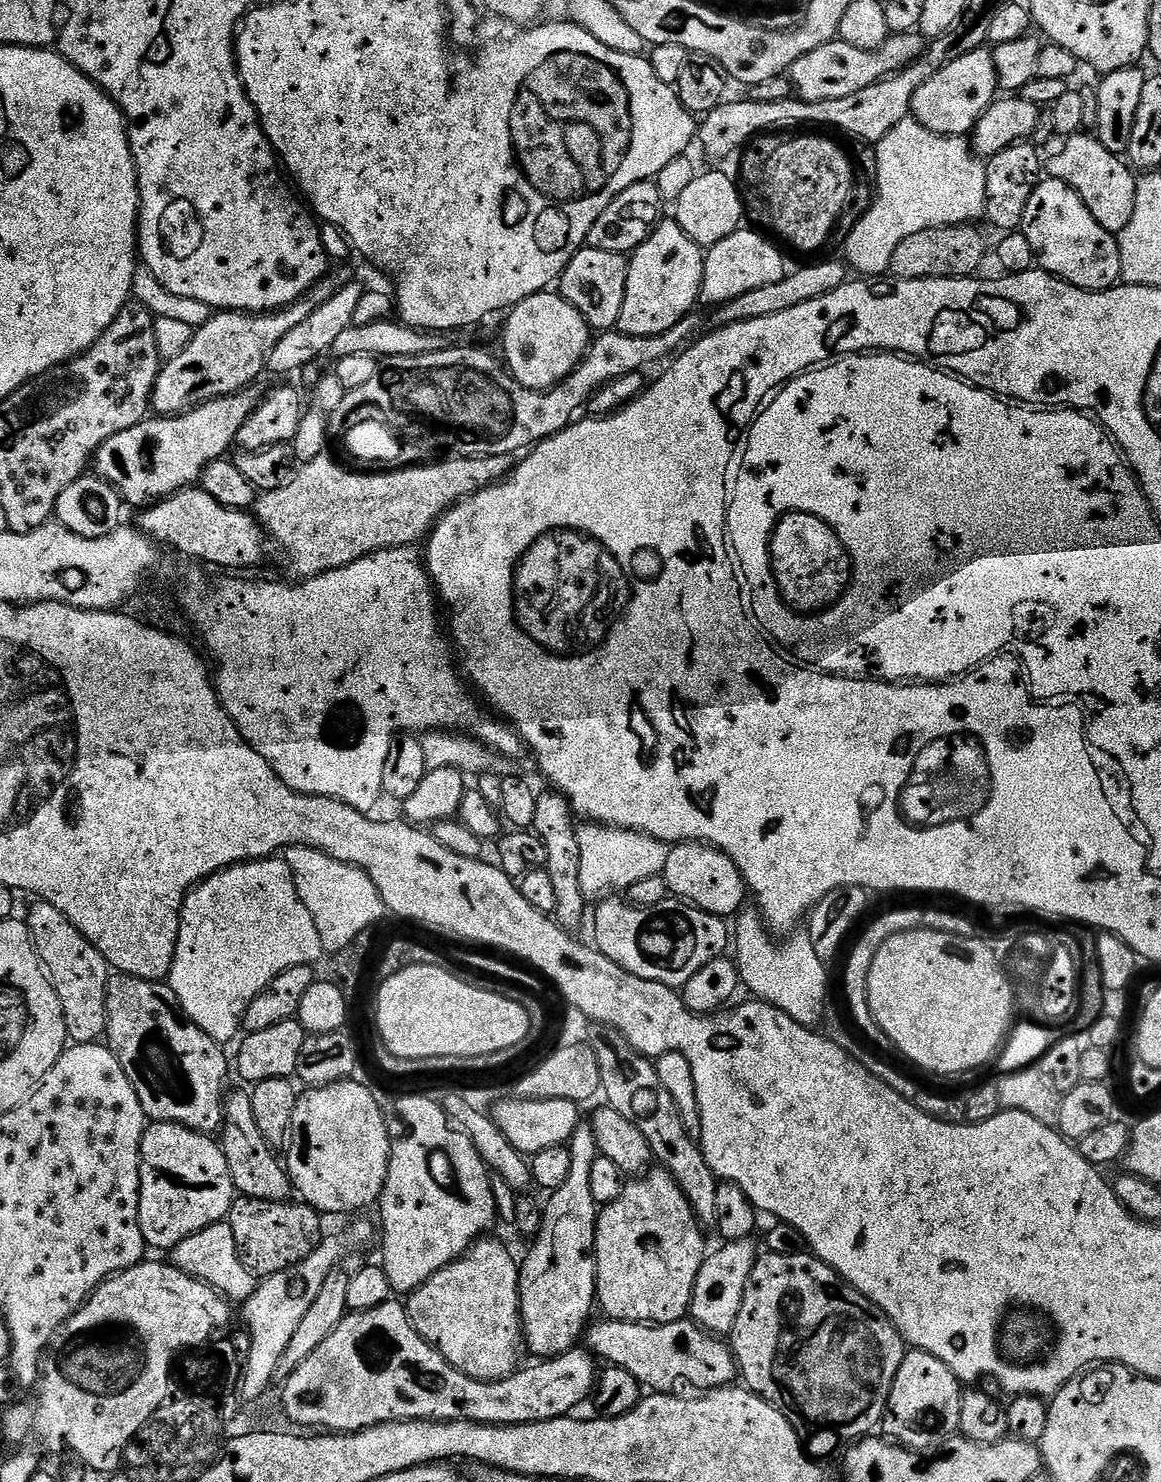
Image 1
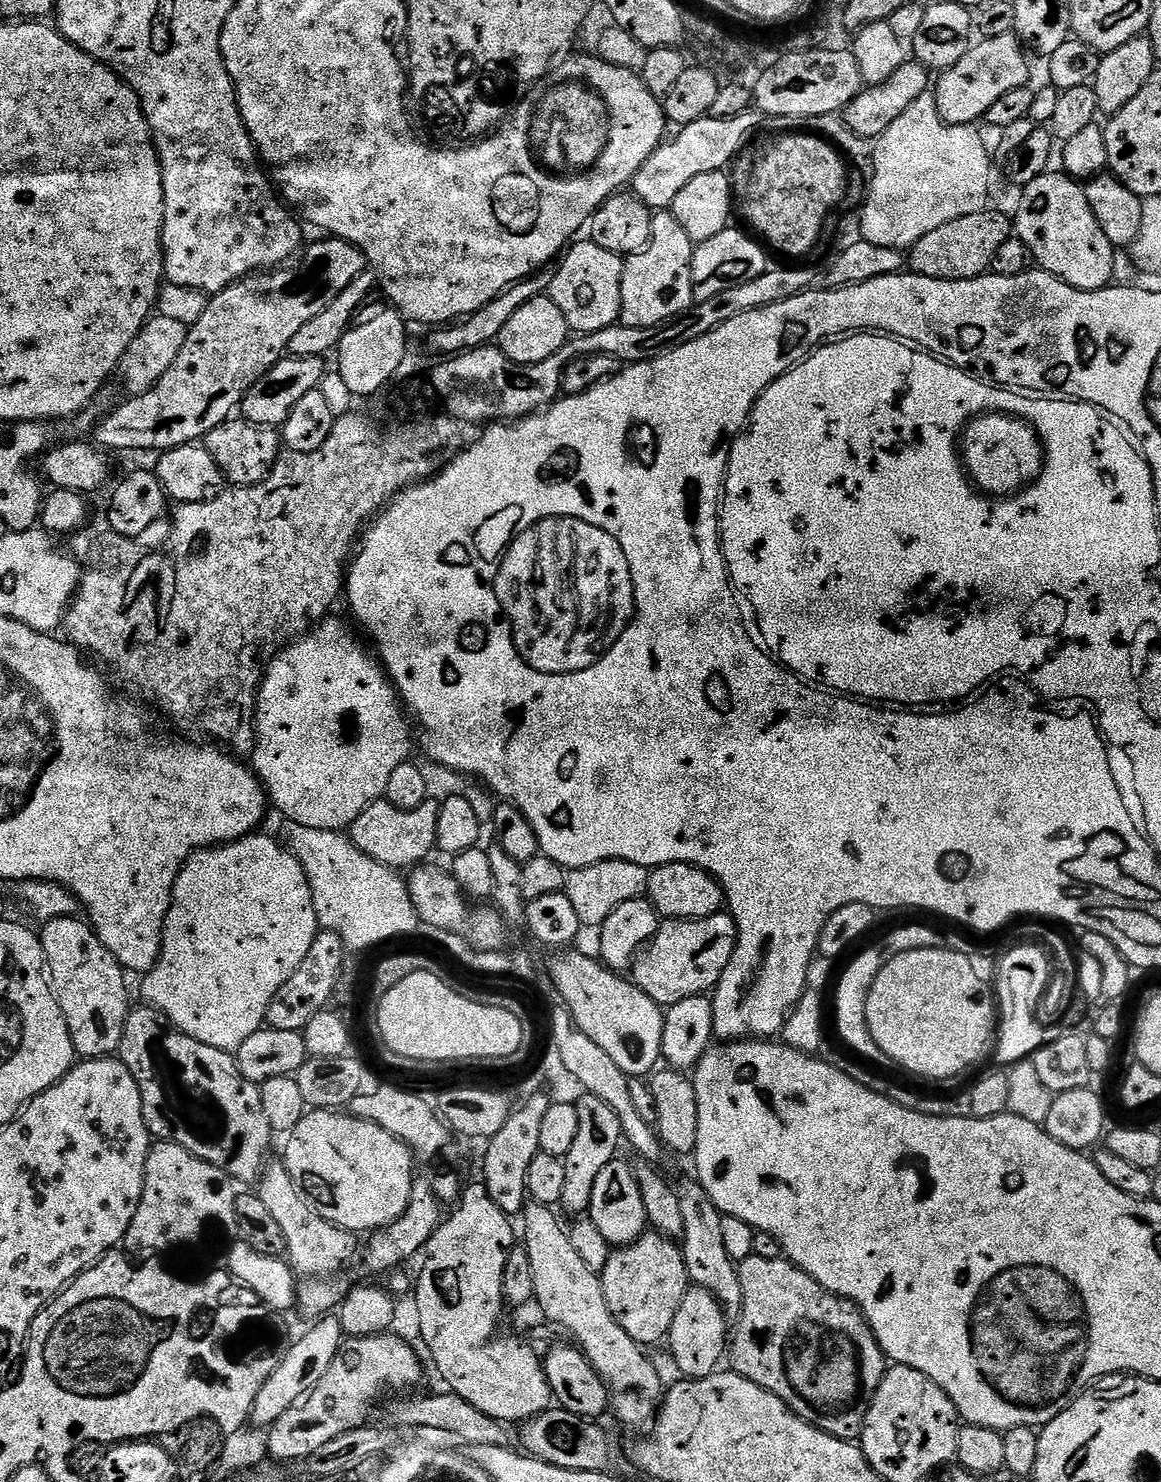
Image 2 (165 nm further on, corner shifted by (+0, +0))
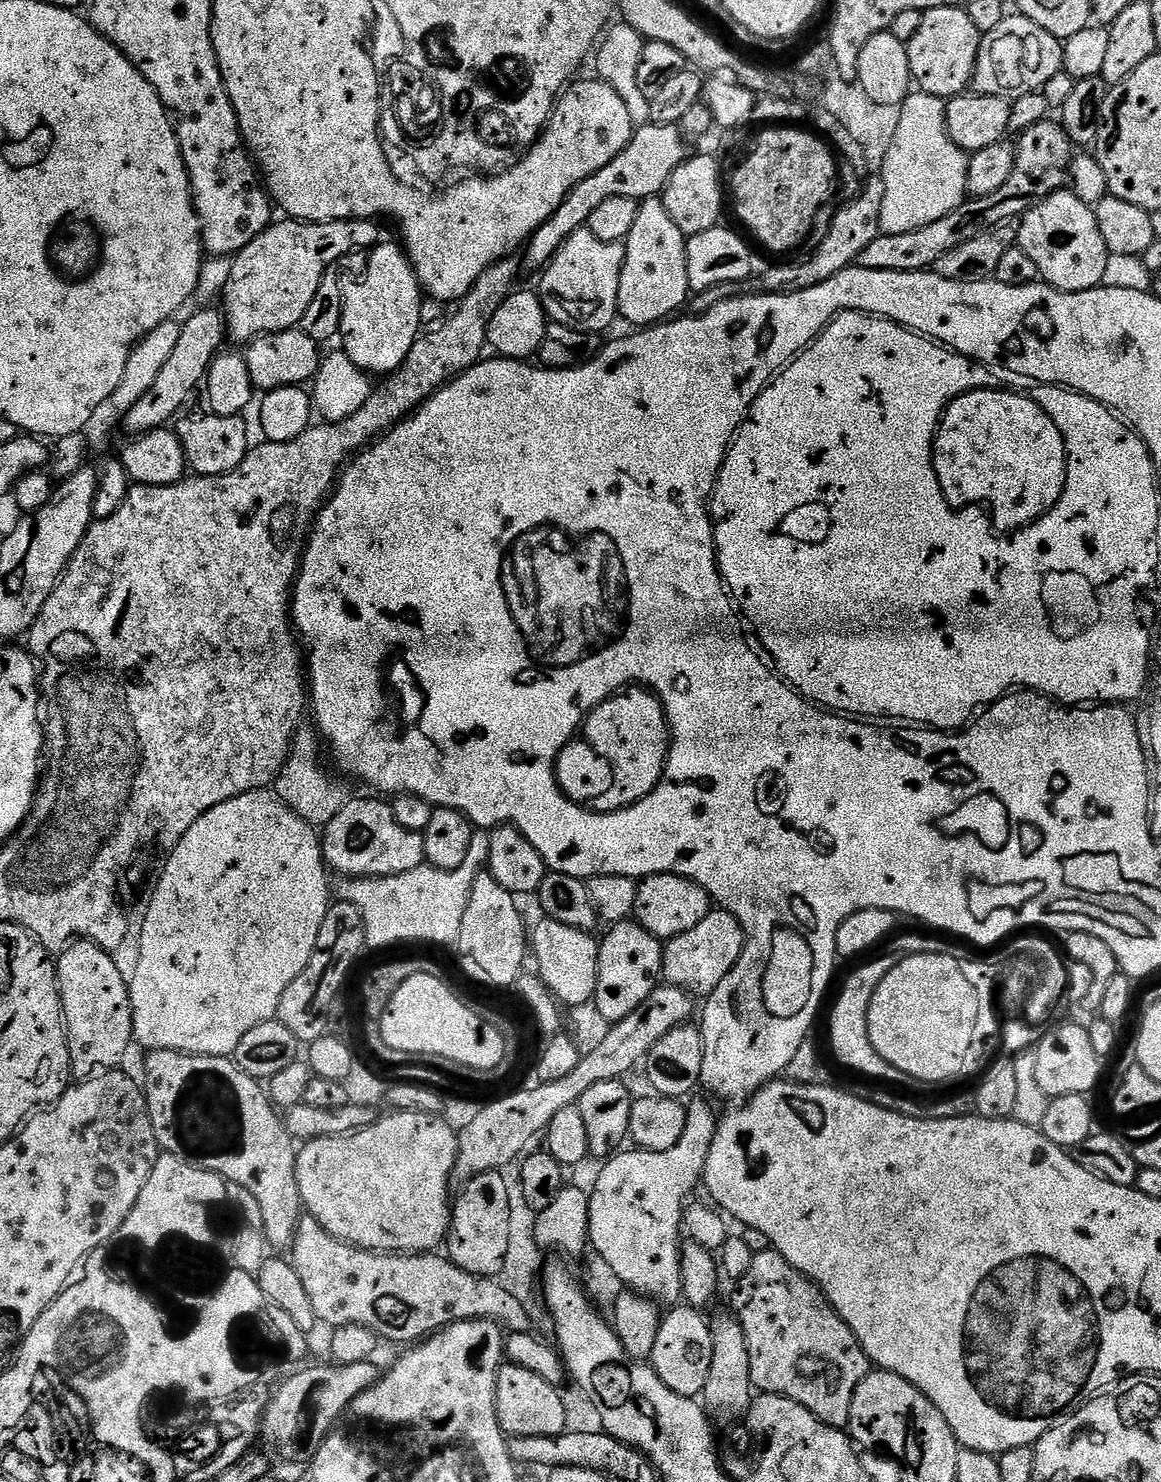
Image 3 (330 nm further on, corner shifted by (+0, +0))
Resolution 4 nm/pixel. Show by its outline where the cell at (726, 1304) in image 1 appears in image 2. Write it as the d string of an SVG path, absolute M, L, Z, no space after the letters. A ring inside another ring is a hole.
M689 1287L682 1298L682 1306L678 1306L678 1314L674 1314L674 1326L670 1326L666 1337L666 1345L672 1351L672 1360L681 1373L681 1377L689 1380L701 1380L711 1376L721 1367L720 1359L725 1359L726 1345L730 1340L730 1321L725 1316L722 1306L704 1288Z

